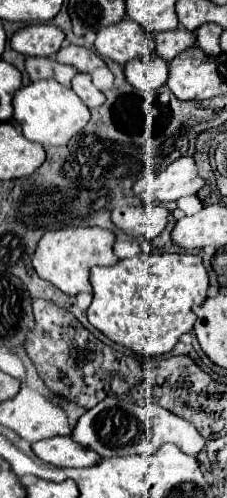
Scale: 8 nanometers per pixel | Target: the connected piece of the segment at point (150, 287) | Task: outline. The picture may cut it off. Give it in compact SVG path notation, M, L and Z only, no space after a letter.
M159 253L121 259L111 267L91 269L93 303L87 309L89 323L111 341L143 357L169 353L183 333L193 329L191 307L207 297L207 269L199 255Z

